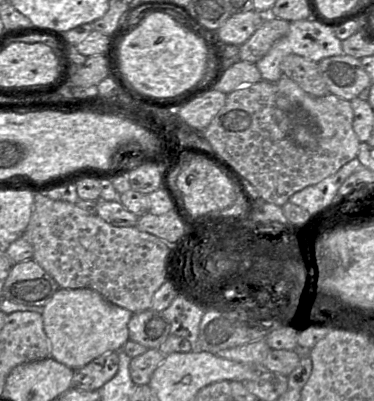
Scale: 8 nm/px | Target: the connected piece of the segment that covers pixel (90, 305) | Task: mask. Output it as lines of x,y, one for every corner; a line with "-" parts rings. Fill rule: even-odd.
59,288
42,313
51,356
72,368
81,368
98,356
118,351
129,340
128,323
133,312
120,307
90,288

